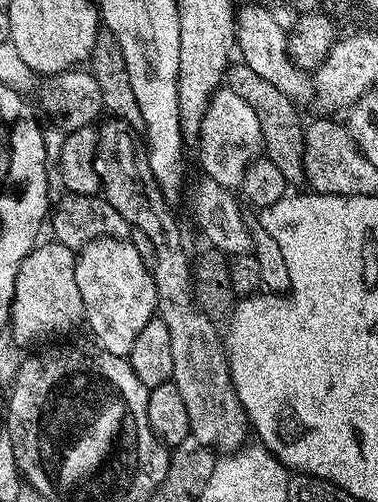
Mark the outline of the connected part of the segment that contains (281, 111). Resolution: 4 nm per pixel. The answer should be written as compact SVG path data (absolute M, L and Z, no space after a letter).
M251 71L244 73L245 78L243 84L239 86L239 95L241 95L249 104L249 108L253 108L253 112L257 112L257 120L261 120L261 136L263 137L263 150L265 157L273 160L273 164L277 164L277 168L281 168L281 176L285 176L285 180L292 187L304 185L303 177L303 153L305 152L305 129L304 119L299 119L296 103L292 102L289 96L285 96L285 92L281 92L278 88L273 88L273 84L269 84L269 80L263 80Z

